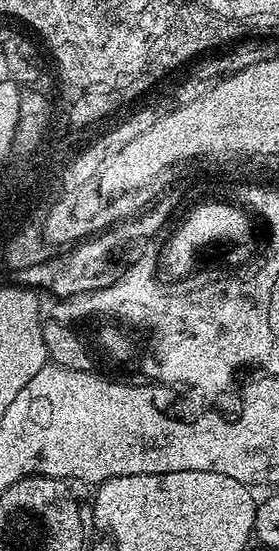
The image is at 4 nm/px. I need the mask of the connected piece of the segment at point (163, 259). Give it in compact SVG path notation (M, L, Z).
M202 203L196 206L179 225L174 235L162 243L158 252L156 275L161 283L176 283L187 278L195 268L200 249L210 245L224 245L232 249L230 257L234 265L246 260L254 245L254 231L250 227L251 216L244 209L226 203Z

